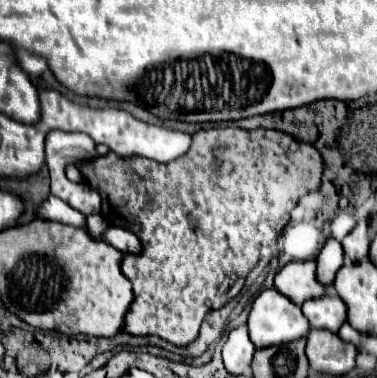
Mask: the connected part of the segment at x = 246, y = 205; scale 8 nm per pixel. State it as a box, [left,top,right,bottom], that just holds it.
[77,128,323,346]

